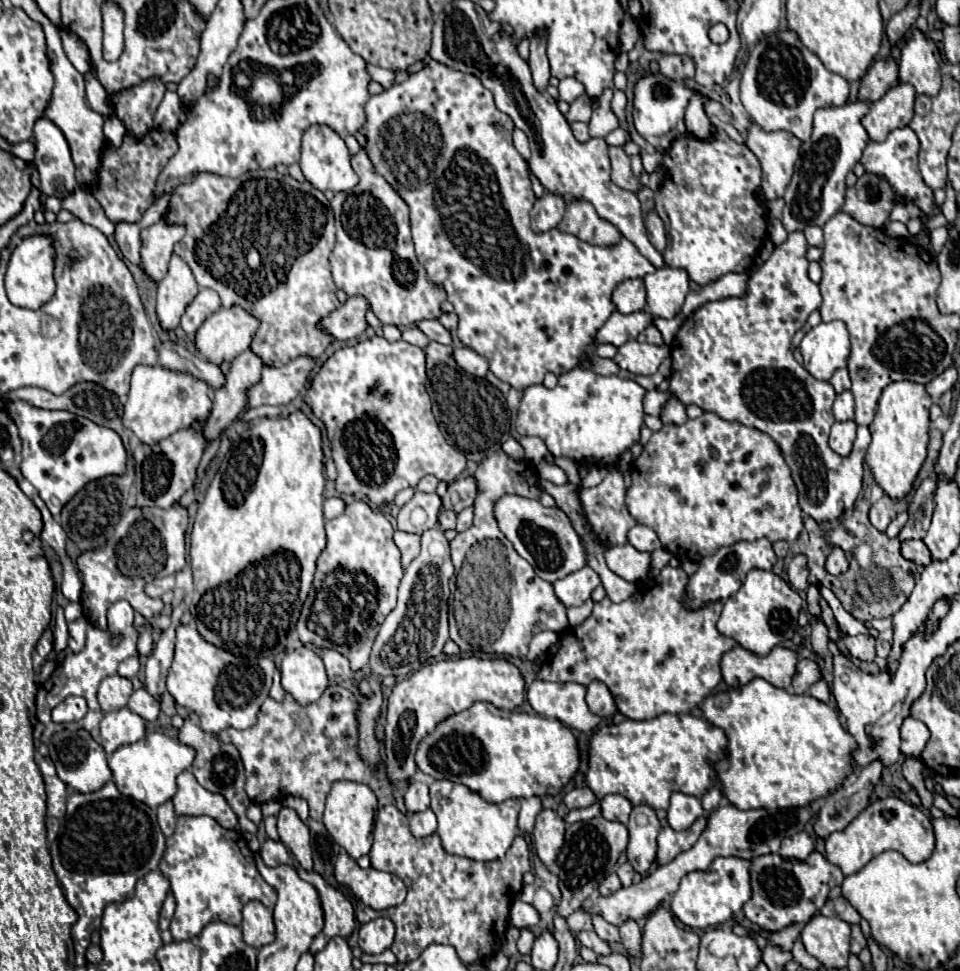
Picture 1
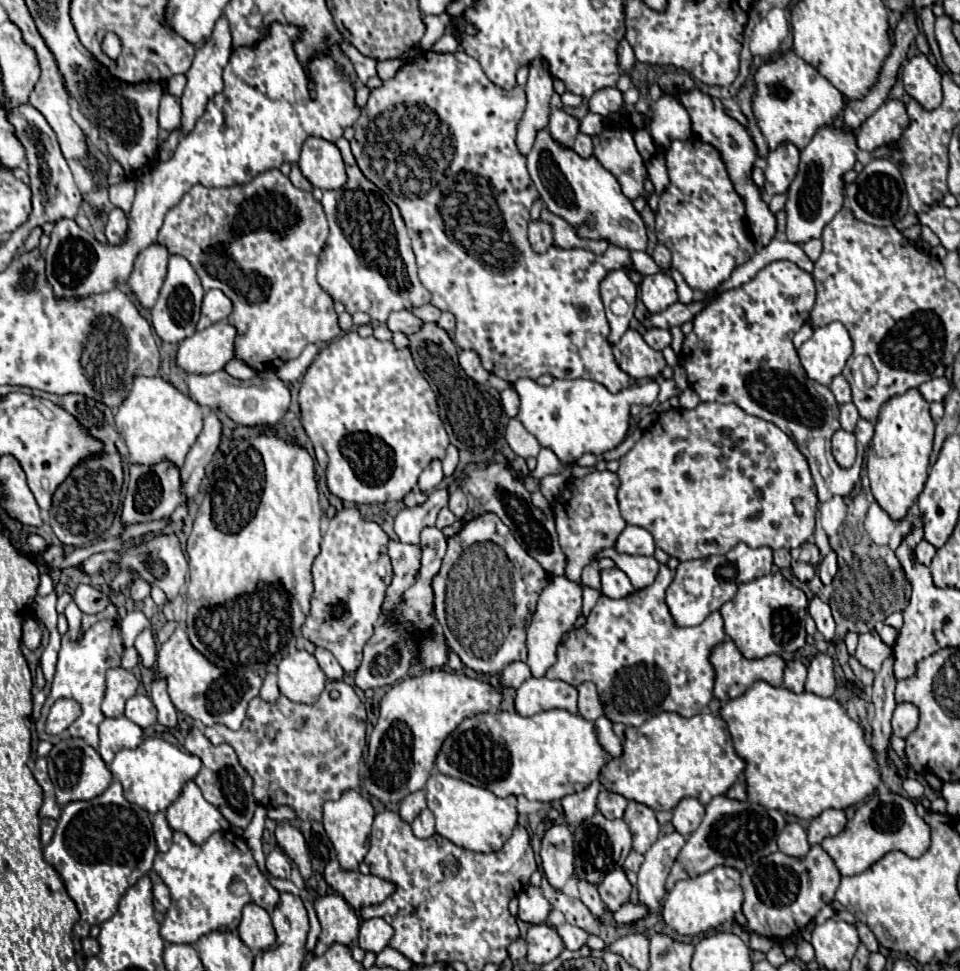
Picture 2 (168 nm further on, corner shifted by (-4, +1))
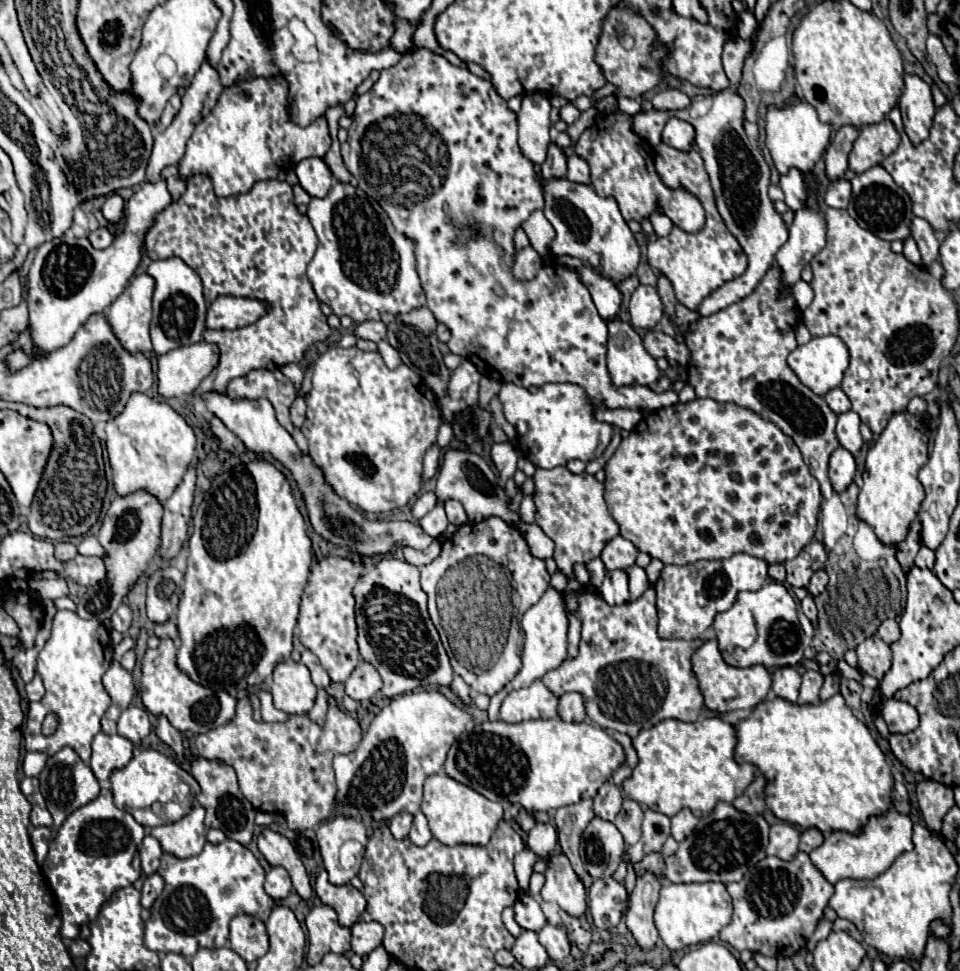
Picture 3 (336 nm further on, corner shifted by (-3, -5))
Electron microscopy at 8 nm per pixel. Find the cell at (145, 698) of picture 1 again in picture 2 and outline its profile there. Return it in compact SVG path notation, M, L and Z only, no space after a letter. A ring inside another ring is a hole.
M136 694L126 702L124 716L134 724L138 724L140 728L148 728L156 722L156 708L148 696Z

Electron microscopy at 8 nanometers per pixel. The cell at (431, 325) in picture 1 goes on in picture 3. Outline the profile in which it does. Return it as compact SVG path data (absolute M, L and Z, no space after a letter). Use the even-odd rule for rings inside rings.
M367 320L363 324L359 324L355 328L355 334L359 338L367 338L367 340L373 340L373 342L381 342L387 338L387 324L383 324L381 320Z

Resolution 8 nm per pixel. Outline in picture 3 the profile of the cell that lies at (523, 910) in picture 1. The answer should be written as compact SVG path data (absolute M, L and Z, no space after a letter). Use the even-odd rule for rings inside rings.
M521 892L519 900L515 902L515 920L521 928L533 930L533 932L539 932L547 924L547 918L539 902L535 902L527 892Z

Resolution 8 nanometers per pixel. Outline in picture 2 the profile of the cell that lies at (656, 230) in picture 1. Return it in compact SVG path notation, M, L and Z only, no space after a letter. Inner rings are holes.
M658 244L656 246L656 250L654 250L654 254L652 254L652 258L654 258L654 262L662 268L662 272L668 272L670 270L670 252L668 252L668 248L666 246L662 246L662 244Z

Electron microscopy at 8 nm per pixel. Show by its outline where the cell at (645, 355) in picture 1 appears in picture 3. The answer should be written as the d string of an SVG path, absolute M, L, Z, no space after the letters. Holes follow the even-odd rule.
M611 320L609 326L609 346L607 346L607 368L615 386L641 384L651 386L659 380L661 370L653 356L643 348L641 336L631 324L623 320Z

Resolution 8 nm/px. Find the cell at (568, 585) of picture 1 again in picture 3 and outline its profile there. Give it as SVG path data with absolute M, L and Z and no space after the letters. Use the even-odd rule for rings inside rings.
M547 588L547 592L541 596L541 600L531 606L523 618L521 618L521 628L525 632L525 644L523 644L523 666L519 674L513 678L500 692L490 698L490 704L487 709L489 720L496 721L499 717L499 709L503 700L513 690L529 686L533 680L543 678L551 668L557 668L565 656L567 656L567 612L565 612L565 602L559 590Z

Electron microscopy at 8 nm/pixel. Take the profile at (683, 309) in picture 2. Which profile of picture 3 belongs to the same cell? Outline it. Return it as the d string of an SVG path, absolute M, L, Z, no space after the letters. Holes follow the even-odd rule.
M729 40L723 48L723 68L725 74L731 82L731 86L719 94L713 96L713 106L711 110L701 116L701 118L691 118L689 110L641 110L639 114L635 114L631 118L631 128L633 132L643 138L645 142L649 142L651 146L657 146L661 142L661 132L665 122L671 116L677 116L685 122L689 122L695 128L695 144L701 150L701 156L705 160L705 168L709 172L711 178L711 186L715 188L715 198L717 198L717 208L727 224L727 228L731 228L731 234L739 240L743 252L749 258L749 266L745 270L743 276L723 284L721 288L717 288L715 292L711 292L699 306L697 306L697 314L703 316L711 316L735 302L739 302L741 298L749 296L757 284L761 282L761 278L765 276L765 272L769 270L769 266L773 264L775 252L787 242L787 226L783 224L781 216L775 212L773 202L767 196L767 188L769 188L769 168L765 164L765 158L761 154L761 150L757 148L757 144L751 144L749 138L745 136L743 130L743 100L741 96L735 92L737 84L741 80L741 68L743 62L747 58L747 54L751 52L751 42L747 40Z

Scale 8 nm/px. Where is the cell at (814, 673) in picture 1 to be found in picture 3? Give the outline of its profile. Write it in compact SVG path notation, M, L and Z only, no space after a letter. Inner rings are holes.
M777 668L773 672L773 686L771 690L779 696L785 698L789 702L797 702L799 698L799 688L801 688L801 676L795 668Z

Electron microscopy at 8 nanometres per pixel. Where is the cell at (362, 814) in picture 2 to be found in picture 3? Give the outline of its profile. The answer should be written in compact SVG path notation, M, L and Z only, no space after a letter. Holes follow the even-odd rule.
M335 816L323 824L317 826L317 840L321 846L323 854L323 864L325 870L329 872L331 884L347 884L353 876L357 876L359 868L345 870L339 864L339 848L347 840L357 840L357 842L367 842L367 832L365 824L357 818L347 818L347 816Z

